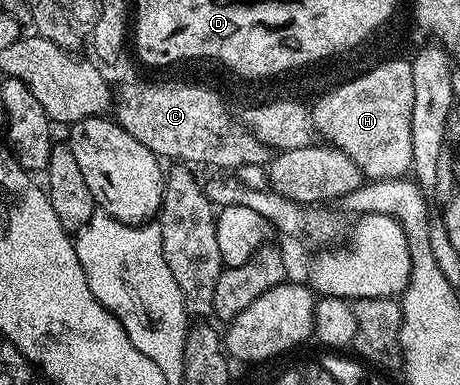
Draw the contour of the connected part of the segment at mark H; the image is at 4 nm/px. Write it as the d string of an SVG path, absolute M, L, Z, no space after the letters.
M408 59L387 61L363 78L356 78L333 89L333 95L321 101L317 116L324 125L328 143L343 150L370 181L396 180L412 169L411 118L415 91L412 85L412 66Z

